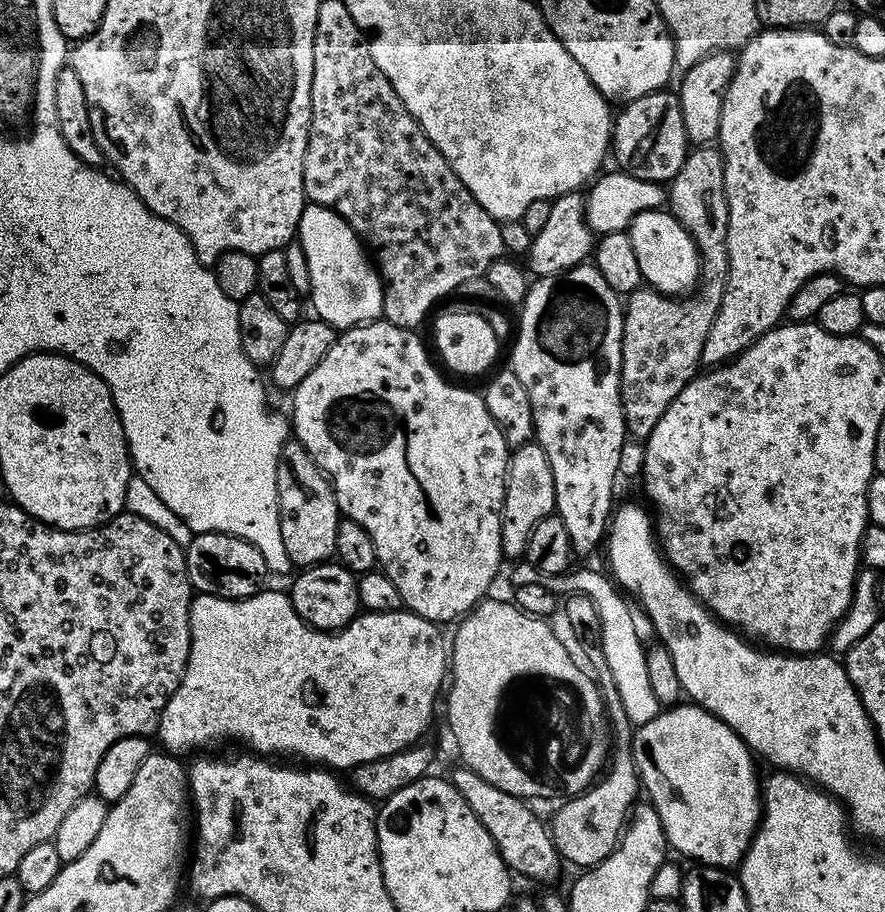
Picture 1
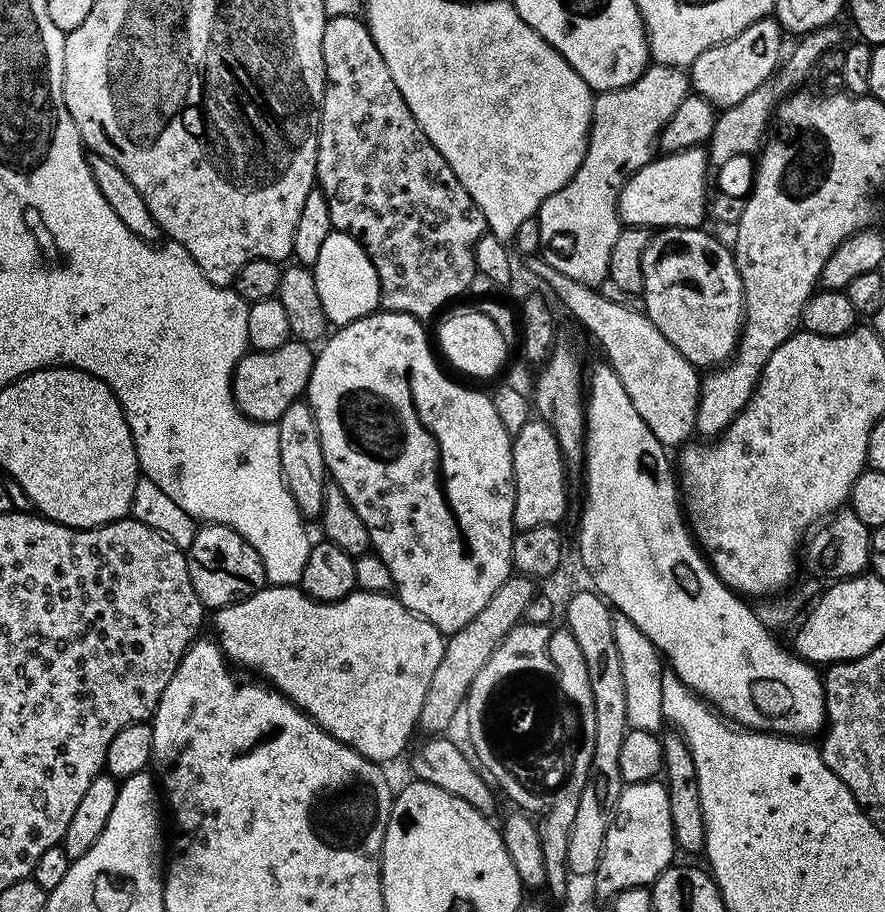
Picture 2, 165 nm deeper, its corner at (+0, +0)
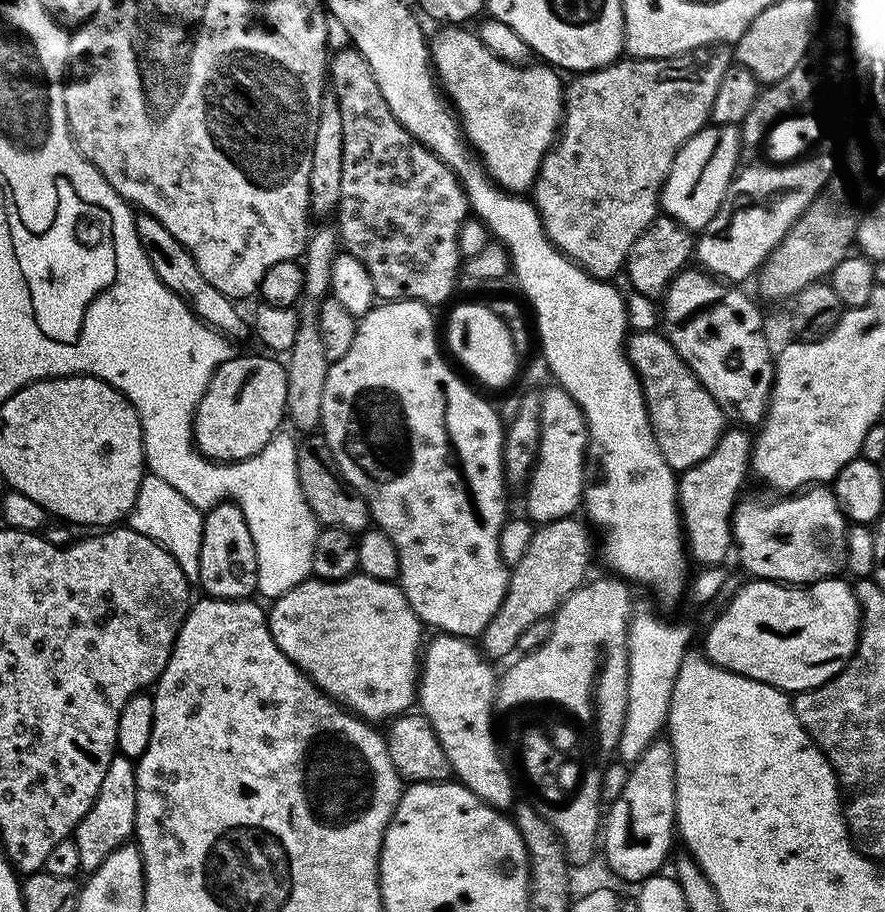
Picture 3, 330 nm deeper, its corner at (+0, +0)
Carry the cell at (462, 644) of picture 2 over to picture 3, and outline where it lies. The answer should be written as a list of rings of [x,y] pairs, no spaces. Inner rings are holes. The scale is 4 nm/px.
[[[576,519],[551,520],[549,524],[539,525],[530,538],[530,550],[522,554],[522,562],[511,565],[508,573],[508,589],[502,598],[502,606],[498,606],[498,614],[494,614],[494,618],[490,620],[490,626],[486,626],[486,630],[478,637],[479,647],[489,661],[496,662],[499,656],[515,653],[518,649],[518,638],[537,620],[551,617],[561,602],[575,588],[585,583],[589,575],[587,574],[588,563],[592,560],[592,552],[594,556],[594,540],[592,544],[591,538],[588,537],[589,525],[583,519],[582,521]]]

